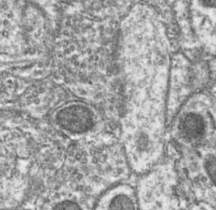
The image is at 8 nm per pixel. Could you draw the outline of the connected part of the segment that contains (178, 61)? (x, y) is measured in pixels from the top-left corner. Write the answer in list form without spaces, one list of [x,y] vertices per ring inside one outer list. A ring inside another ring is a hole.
[[[181,51],[171,54],[170,78],[165,122],[169,129],[182,104],[195,91],[192,87],[192,63]]]

